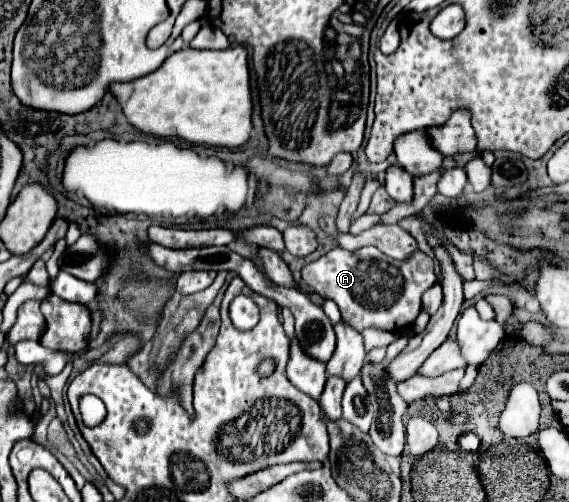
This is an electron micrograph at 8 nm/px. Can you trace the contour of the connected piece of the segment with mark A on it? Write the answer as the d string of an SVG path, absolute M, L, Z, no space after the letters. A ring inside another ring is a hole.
M365 246L355 252L333 248L319 260L303 266L301 276L303 284L313 292L335 300L343 320L359 332L371 326L389 332L409 330L421 312L423 292L437 282L433 258L427 254L415 252L409 260L397 262L379 252L375 246Z

